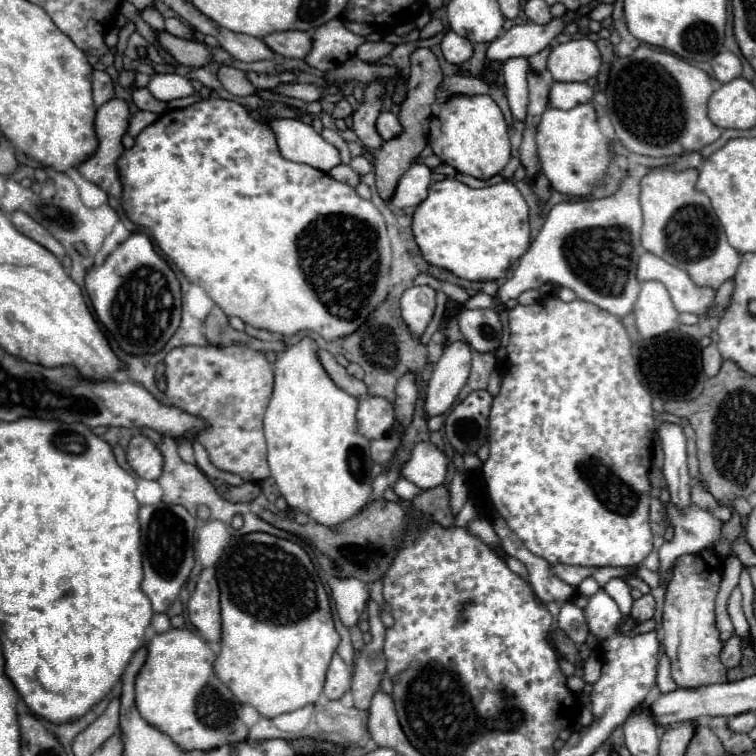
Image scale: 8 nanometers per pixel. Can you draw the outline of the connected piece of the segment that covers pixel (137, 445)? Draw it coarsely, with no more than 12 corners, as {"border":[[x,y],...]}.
{"border":[[133,436],[127,462],[145,480],[157,480],[163,456],[145,436]]}

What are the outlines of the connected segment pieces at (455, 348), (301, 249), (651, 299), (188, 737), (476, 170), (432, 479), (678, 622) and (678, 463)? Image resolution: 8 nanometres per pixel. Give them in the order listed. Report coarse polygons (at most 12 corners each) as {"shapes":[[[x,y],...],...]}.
{"shapes":[[[451,342],[427,388],[425,410],[443,414],[469,378],[471,348]],[[209,98],[117,160],[121,206],[227,314],[353,334],[381,212]],[[643,282],[635,302],[635,322],[643,338],[677,326],[667,288]],[[191,630],[147,644],[139,714],[183,750],[245,742],[239,700]],[[457,94],[431,118],[429,146],[487,180],[509,162],[491,96]],[[419,442],[401,472],[427,490],[443,484],[447,454]],[[677,558],[663,648],[679,688],[727,682],[715,628],[721,560]],[[657,424],[663,474],[671,502],[691,504],[685,434],[679,424]]]}

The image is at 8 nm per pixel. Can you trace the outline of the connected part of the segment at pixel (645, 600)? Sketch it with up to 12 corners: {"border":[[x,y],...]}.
{"border":[[651,594],[633,600],[631,616],[637,622],[653,618]]}

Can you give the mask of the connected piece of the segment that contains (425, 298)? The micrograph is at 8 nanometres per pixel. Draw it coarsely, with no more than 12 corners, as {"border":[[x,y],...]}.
{"border":[[411,286],[401,296],[401,318],[421,338],[435,312],[435,290]]}

